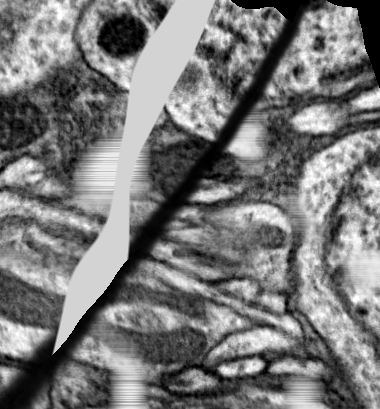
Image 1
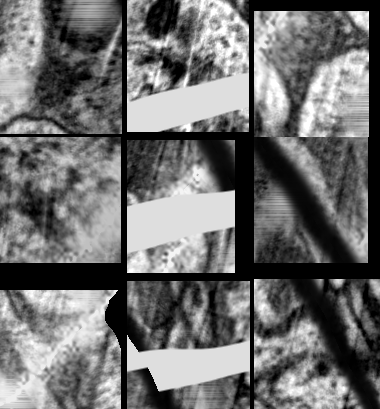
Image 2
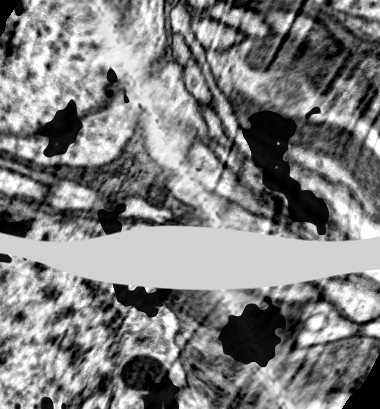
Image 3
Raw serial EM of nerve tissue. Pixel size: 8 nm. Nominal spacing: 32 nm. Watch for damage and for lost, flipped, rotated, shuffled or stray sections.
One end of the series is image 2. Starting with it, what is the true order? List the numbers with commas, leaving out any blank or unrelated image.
2, 1, 3

